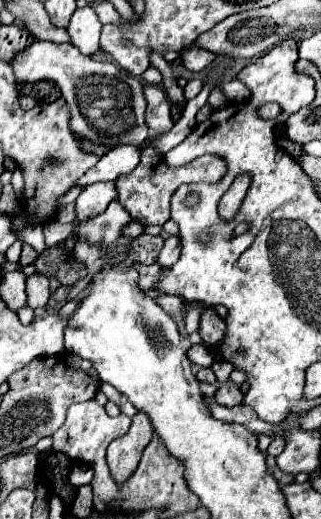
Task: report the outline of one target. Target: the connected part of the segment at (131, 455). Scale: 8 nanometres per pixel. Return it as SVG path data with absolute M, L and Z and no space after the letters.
M138 412L132 418L130 430L108 446L106 458L108 458L110 474L118 484L128 480L132 472L138 468L140 456L144 448L148 446L148 442L152 440L152 436L154 436L154 430L152 430L148 416L144 412Z

